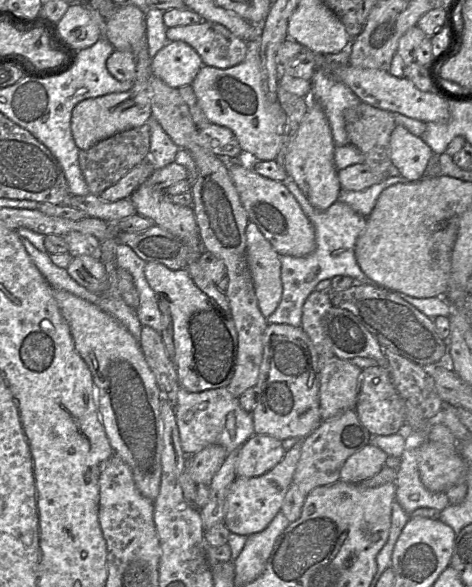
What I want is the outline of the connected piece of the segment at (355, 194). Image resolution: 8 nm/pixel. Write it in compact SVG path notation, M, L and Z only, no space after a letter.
M400 174L400 176L389 177L361 191L347 191L341 188L338 200L346 203L358 214L367 218L383 190L397 183L409 182L409 180Z

